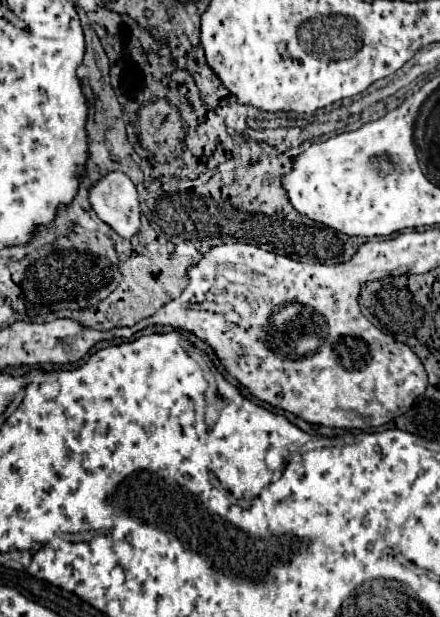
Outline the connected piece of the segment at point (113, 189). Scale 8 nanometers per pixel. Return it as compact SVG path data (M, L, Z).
M107 172L89 186L89 204L119 236L131 238L139 232L139 200L135 184L123 172Z

